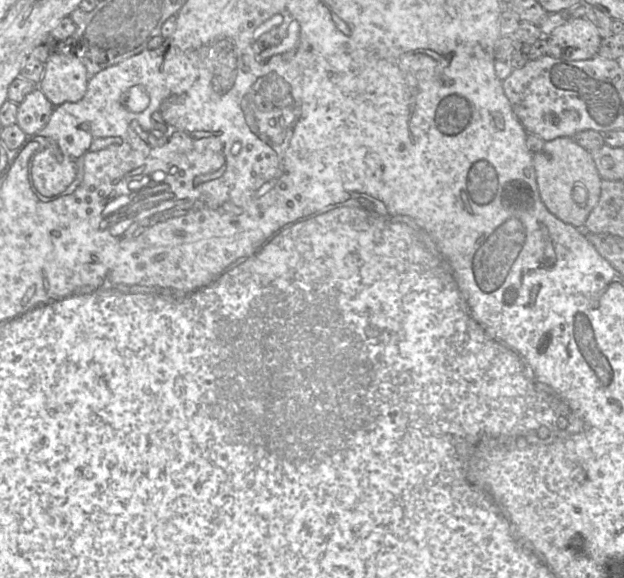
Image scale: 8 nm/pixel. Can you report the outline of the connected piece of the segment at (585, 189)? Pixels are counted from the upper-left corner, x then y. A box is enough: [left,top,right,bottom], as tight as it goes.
[533,137,602,229]

